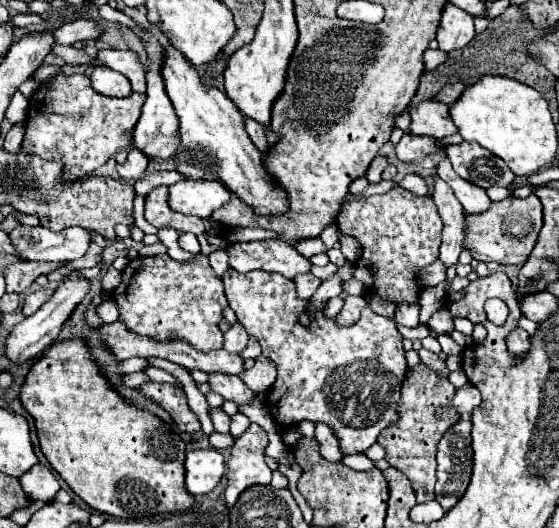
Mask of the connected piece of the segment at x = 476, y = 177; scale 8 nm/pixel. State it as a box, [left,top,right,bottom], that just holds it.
[446,141,514,189]

